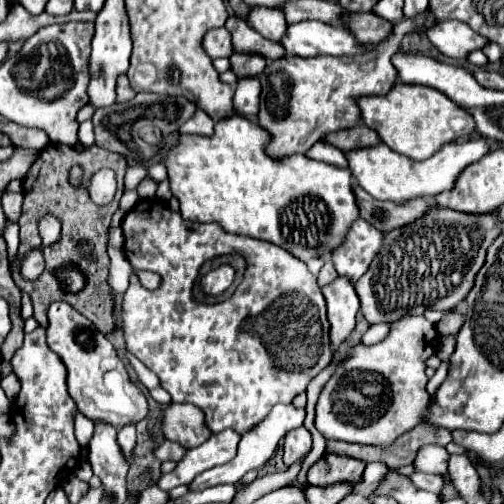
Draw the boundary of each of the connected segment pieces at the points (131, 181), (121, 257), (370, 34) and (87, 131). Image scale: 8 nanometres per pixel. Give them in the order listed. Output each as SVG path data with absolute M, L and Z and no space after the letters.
M142 165L129 166L124 177L125 191L136 189L147 174L146 167L142 167Z
M108 245L107 252L110 257L108 283L115 295L124 294L129 286L129 278L133 273L133 268L121 248Z
M354 13L350 21L346 21L346 27L354 29L358 39L362 43L380 43L386 37L390 37L394 25L374 13Z
M84 121L78 129L78 139L86 145L86 147L92 147L94 145L94 125L92 121Z

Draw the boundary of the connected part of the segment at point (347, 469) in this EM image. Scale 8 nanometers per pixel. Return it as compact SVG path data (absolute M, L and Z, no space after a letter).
M324 455L318 463L310 467L308 483L316 487L326 487L326 485L336 485L336 483L356 485L362 481L364 469L366 469L366 463L358 459Z

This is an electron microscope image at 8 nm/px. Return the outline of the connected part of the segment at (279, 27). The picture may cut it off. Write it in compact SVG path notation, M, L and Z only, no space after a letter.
M252 7L248 23L266 39L280 41L286 35L288 23L284 19L282 9L268 9L268 7Z

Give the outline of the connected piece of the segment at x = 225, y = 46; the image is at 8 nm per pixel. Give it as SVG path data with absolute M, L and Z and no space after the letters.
M224 27L210 29L210 33L206 33L206 37L204 37L204 49L212 59L230 57L234 53L234 47L232 47L230 39L232 37Z

